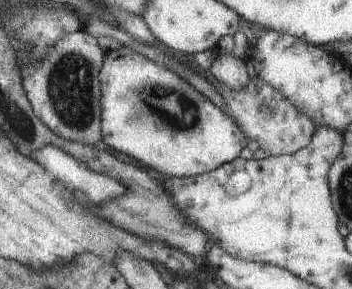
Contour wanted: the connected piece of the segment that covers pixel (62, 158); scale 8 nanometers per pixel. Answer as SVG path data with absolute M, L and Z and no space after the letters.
M49 145L34 152L35 159L56 179L60 185L74 186L91 204L119 196L125 187L115 179L90 171L83 163L56 146Z

